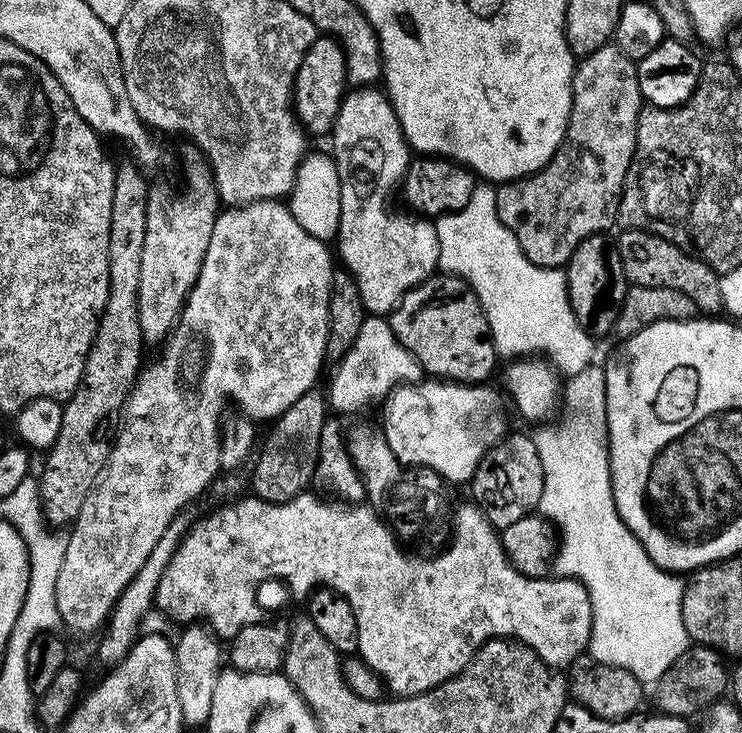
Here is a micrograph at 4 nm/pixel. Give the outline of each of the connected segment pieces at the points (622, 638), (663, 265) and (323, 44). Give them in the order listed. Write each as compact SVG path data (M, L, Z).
M589 366L567 377L562 402L562 408L568 411L565 421L537 427L540 429L534 432L544 475L538 512L556 525L558 533L554 568L561 577L579 580L590 594L592 633L587 655L603 664L622 666L642 682L655 682L690 648L682 622L684 580L652 561L614 506L604 439L603 367Z
M629 228L619 234L622 270L629 285L670 286L674 290L682 290L682 294L688 295L694 301L696 309L704 314L716 314L723 309L722 291L719 290L720 276L712 269L711 264L683 252L678 246L674 246L674 242L653 232L645 232L642 228Z
M317 35L316 41L302 58L302 66L298 66L298 74L292 87L292 106L296 118L309 137L327 137L331 133L334 118L338 118L338 110L348 87L344 48L330 35Z

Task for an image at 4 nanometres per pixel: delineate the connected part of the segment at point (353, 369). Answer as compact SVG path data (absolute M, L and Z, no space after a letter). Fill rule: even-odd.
M369 315L362 322L362 330L358 330L354 346L350 346L333 372L336 373L332 376L332 385L326 388L326 399L340 414L348 408L348 404L360 404L360 400L368 400L368 396L387 397L393 388L405 382L419 381L422 376L419 362L400 345L391 323L374 315ZM356 396L360 396L360 400L356 400Z

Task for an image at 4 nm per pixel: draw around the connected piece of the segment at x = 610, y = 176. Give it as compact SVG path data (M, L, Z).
M615 43L603 44L594 54L583 57L572 73L572 109L568 129L558 150L537 172L521 180L505 180L496 188L498 218L518 242L522 254L539 268L564 268L586 238L607 233L618 218L612 212L620 205L620 191L637 142L637 120L642 97L636 73L637 61L631 60Z

